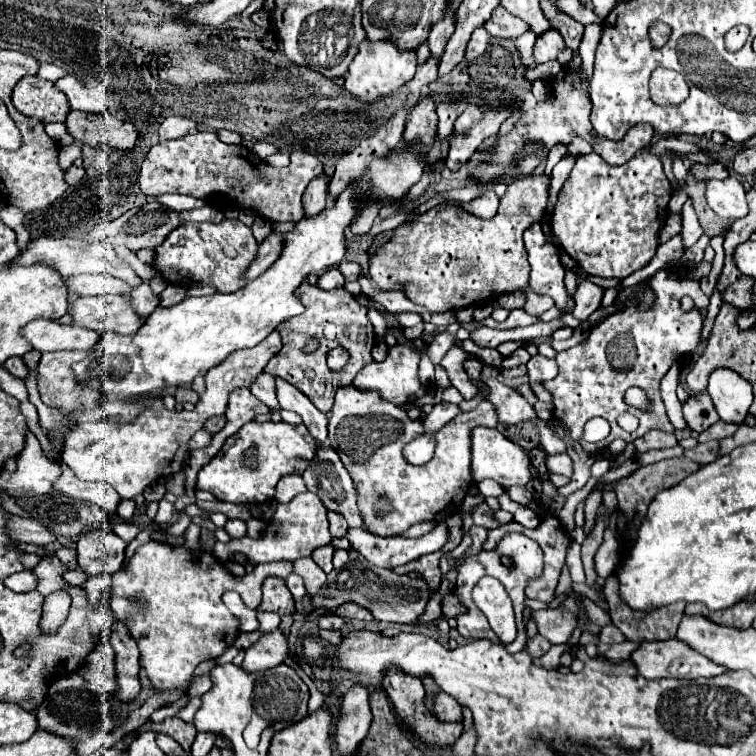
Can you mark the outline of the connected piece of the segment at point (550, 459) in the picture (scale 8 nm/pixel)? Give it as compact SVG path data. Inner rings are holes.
M567 453L547 455L547 469L553 473L561 473L561 475L571 477L573 475L573 459Z

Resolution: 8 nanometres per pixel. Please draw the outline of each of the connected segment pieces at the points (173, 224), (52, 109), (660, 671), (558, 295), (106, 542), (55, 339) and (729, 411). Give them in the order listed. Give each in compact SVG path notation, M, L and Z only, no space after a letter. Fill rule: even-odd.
M151 201L143 207L135 207L131 211L127 211L125 215L121 215L119 219L113 219L111 223L103 223L103 227L99 225L99 229L95 229L93 233L89 233L87 241L93 239L109 239L113 245L127 245L131 251L137 251L141 247L157 247L165 241L165 237L177 229L181 225L179 221L179 213L175 213L173 209L167 209L165 205L161 205L159 201Z
M37 75L23 77L13 89L13 105L27 117L35 117L43 123L65 121L69 109L65 93L61 93L53 81Z
M679 639L669 641L641 641L639 647L631 653L631 661L635 663L637 671L645 679L663 679L663 677L675 677L675 679L697 679L697 677L715 677L725 673L727 669L721 669L721 665L715 665L707 657L693 651L689 645L681 643Z
M533 223L525 231L523 239L529 253L529 263L531 263L529 287L537 294L549 295L557 307L571 311L575 303L563 283L565 269L561 267L557 247L545 237L539 223Z
M95 529L79 537L77 541L77 561L87 575L101 575L121 569L125 561L127 543L119 539L113 531Z
M37 319L25 327L25 339L33 345L33 349L45 353L63 349L91 349L99 337L89 329Z
M717 367L709 375L707 393L711 395L721 421L737 425L743 423L749 405L753 401L753 391L749 381L745 381L739 373L727 367Z

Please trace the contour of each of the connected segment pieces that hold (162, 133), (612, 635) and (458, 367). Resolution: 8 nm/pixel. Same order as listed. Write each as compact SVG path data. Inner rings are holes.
M167 117L161 125L159 125L159 137L161 139L181 139L189 133L197 133L197 123L187 119L187 117Z
M609 625L609 627L603 627L601 633L599 633L599 641L601 643L621 643L625 641L625 635L615 627L615 625Z
M451 347L449 353L443 357L443 361L441 361L439 365L447 371L453 387L455 387L465 399L471 399L471 397L475 397L477 387L471 385L471 379L467 377L467 373L465 373L465 369L463 369L463 363L465 363L467 359L477 359L477 355L467 353L467 351L463 351L461 347Z

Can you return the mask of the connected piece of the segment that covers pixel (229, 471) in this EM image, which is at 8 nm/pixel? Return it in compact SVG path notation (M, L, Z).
M249 421L235 435L227 437L221 451L207 465L203 465L203 469L199 471L195 487L201 489L201 491L209 491L217 499L229 501L229 503L255 503L255 505L265 503L265 501L273 499L275 485L281 477L285 477L289 473L303 473L307 469L309 459L315 455L315 449L317 449L317 441L311 437L311 433L305 429L305 425L293 427L293 425L287 425L287 423L255 423L255 421Z

